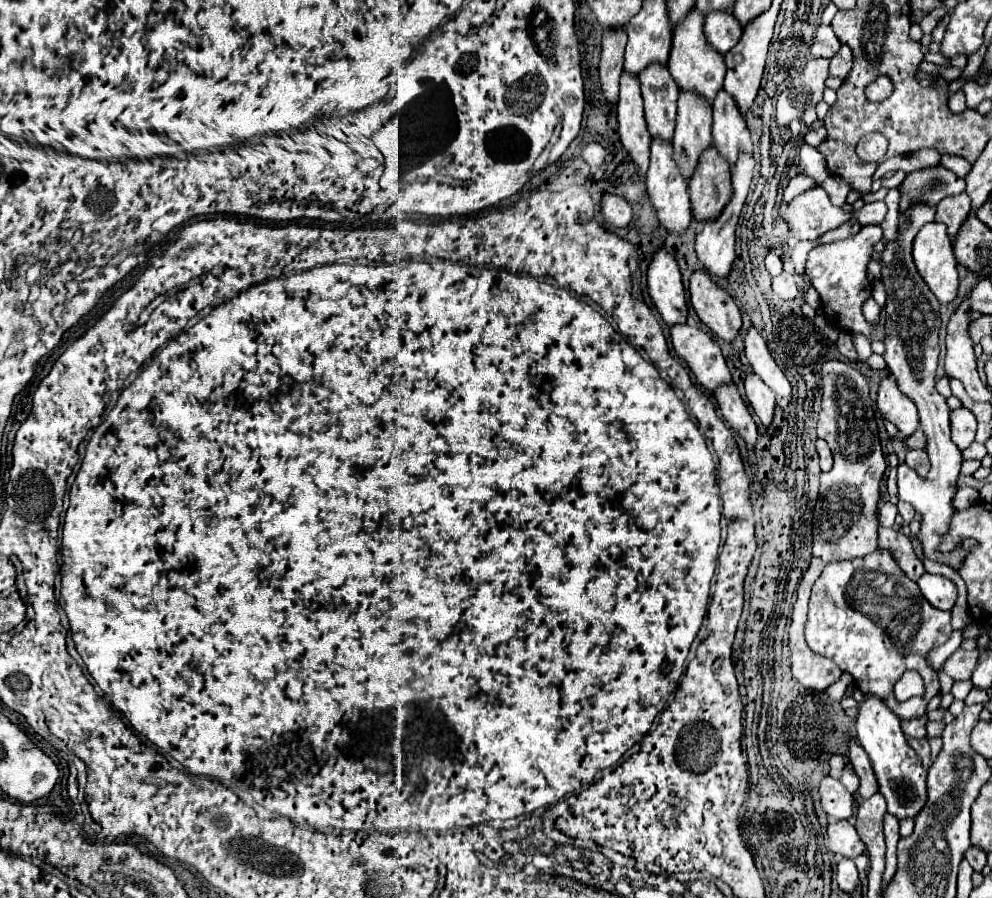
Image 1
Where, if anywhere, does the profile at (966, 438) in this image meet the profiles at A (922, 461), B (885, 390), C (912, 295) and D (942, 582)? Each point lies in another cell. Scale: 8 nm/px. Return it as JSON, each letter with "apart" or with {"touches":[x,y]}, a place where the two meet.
{"A":"apart","B":"apart","C":{"touches":[950,433]},"D":"apart"}

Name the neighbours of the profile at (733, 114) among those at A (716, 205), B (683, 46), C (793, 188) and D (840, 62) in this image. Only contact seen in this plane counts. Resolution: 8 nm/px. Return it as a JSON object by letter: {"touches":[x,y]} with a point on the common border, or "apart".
{"A":{"touches":[721,154]},"B":{"touches":[716,95]},"C":"apart","D":"apart"}

